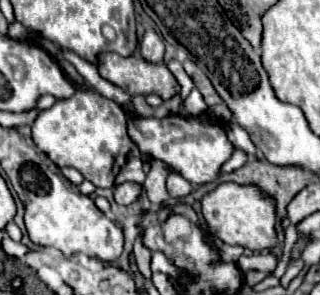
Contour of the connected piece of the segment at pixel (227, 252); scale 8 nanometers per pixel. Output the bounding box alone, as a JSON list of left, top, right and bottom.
[220,245,244,263]

